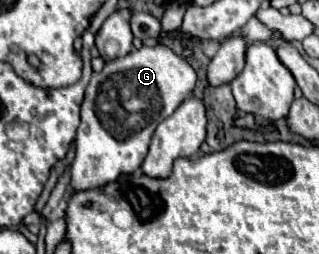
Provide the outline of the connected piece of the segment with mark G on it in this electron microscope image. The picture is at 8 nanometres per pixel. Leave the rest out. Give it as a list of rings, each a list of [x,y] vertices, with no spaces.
[[[156,43],[154,47],[142,45],[140,49],[132,49],[120,59],[106,61],[100,73],[92,73],[84,93],[82,123],[76,135],[76,159],[72,163],[72,189],[82,191],[90,187],[102,187],[114,181],[120,173],[134,173],[136,169],[140,169],[144,157],[148,155],[148,145],[154,135],[154,129],[162,119],[174,113],[174,109],[186,99],[186,95],[190,95],[194,85],[196,71],[192,69],[192,65],[180,55],[172,53],[162,43]]]

